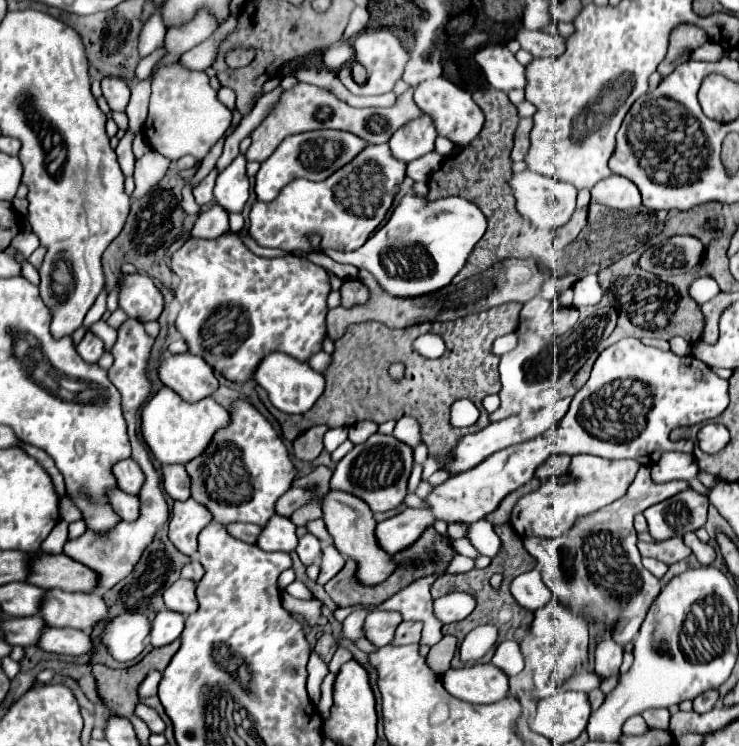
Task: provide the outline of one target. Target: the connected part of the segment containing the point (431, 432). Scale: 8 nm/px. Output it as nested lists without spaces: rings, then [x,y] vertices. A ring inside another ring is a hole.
[[[506,303],[492,311],[466,315],[446,323],[420,323],[404,329],[390,329],[382,323],[352,325],[346,335],[336,341],[334,363],[326,373],[326,391],[318,403],[314,403],[314,407],[302,415],[286,415],[282,411],[274,411],[274,419],[282,425],[284,437],[294,441],[310,427],[322,423],[328,427],[350,427],[364,419],[384,423],[388,419],[398,421],[400,417],[410,415],[416,417],[422,425],[422,439],[430,455],[450,455],[450,447],[454,447],[458,437],[490,425],[490,415],[482,407],[482,399],[500,391],[500,357],[492,353],[492,343],[518,327],[520,311],[520,303]],[[426,333],[436,333],[444,339],[446,351],[442,357],[428,359],[413,349],[416,337]],[[394,363],[404,365],[404,377],[400,381],[392,379],[388,373],[390,365]],[[464,397],[472,399],[480,409],[480,419],[474,427],[458,429],[450,423],[450,407],[454,401]]]

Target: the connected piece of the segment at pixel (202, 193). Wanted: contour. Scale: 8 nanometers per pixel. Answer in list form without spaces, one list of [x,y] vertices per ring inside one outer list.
[[[212,169],[206,179],[194,189],[194,197],[196,197],[196,203],[200,207],[208,207],[212,201],[214,201],[214,195],[212,195],[212,189],[214,189],[214,181],[218,177],[218,169]]]

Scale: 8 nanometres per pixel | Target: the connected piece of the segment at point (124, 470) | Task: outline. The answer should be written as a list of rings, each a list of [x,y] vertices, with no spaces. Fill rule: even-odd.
[[[124,459],[124,461],[116,463],[114,477],[118,481],[118,487],[130,495],[138,495],[138,491],[142,489],[142,483],[144,483],[142,469],[138,467],[138,463],[134,463],[134,459]]]

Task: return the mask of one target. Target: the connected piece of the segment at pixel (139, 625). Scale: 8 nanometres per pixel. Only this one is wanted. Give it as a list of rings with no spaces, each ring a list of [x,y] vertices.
[[[124,613],[114,617],[106,625],[102,643],[108,645],[114,659],[132,661],[144,651],[148,635],[150,635],[150,621],[146,615]]]

